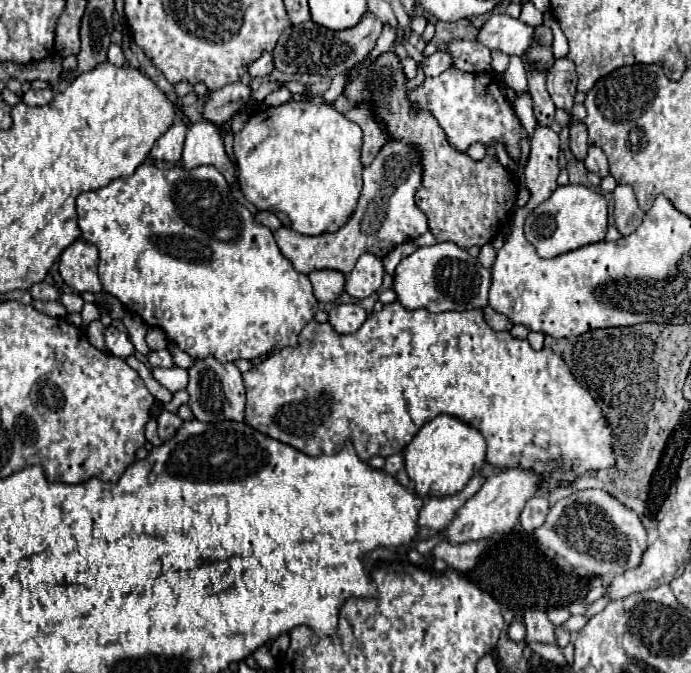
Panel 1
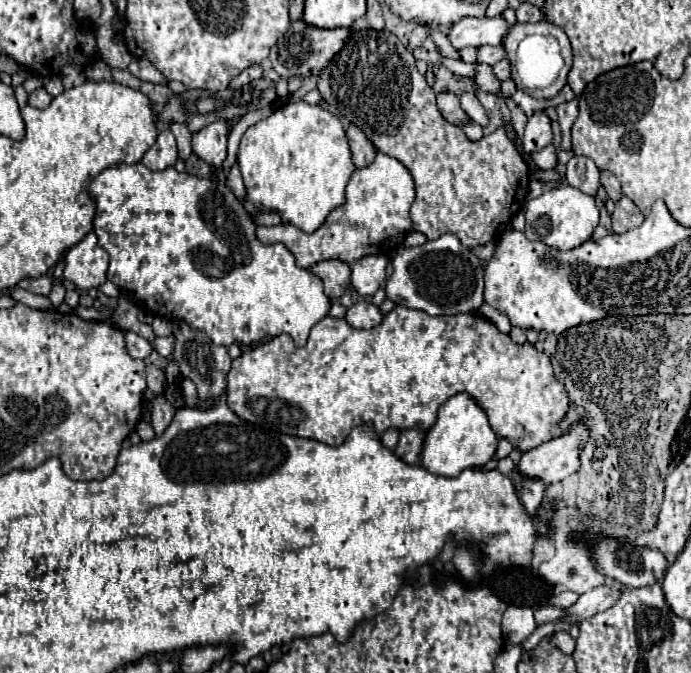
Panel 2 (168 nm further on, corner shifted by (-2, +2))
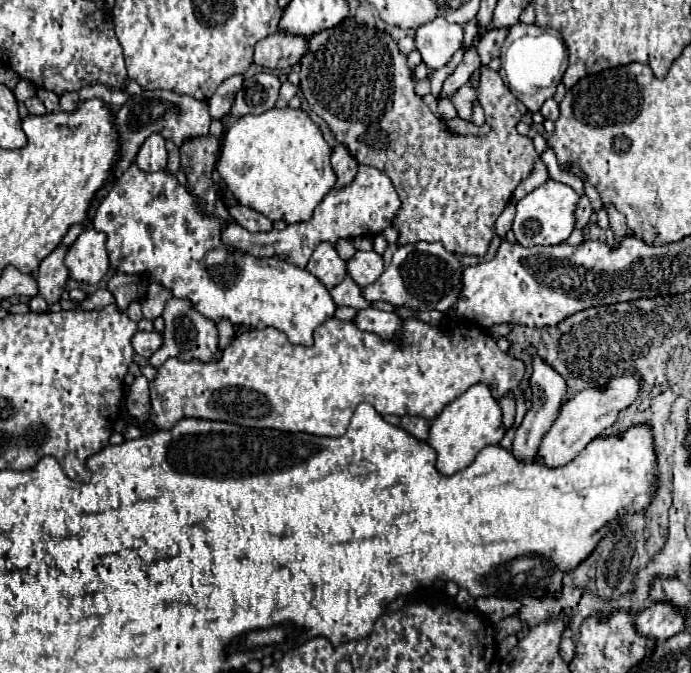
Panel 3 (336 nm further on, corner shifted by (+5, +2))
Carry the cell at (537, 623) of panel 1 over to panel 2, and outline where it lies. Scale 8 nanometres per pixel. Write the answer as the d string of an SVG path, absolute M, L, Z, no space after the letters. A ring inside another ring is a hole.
M554 632L554 644L564 652L564 654L572 654L576 640L568 634L568 632Z

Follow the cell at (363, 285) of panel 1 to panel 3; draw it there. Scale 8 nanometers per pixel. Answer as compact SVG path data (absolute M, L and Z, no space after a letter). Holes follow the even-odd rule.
M357 250L355 256L347 262L347 272L349 272L349 276L353 278L353 282L357 286L365 288L365 286L373 284L381 276L383 260L373 250L369 250L369 252Z

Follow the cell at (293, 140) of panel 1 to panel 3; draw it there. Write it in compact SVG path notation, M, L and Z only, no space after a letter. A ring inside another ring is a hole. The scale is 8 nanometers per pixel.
M271 108L259 116L255 114L243 116L227 130L217 170L225 180L227 188L239 200L239 204L261 212L273 222L283 220L287 224L299 224L311 220L315 206L337 182L337 174L331 168L329 160L331 160L331 146L323 138L321 128L311 120L311 116L305 110Z

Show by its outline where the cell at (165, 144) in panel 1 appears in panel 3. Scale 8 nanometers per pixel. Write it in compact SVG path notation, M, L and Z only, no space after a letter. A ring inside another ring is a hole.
M151 134L139 154L137 154L137 166L145 172L155 172L155 170L163 170L167 166L167 150L165 150L165 138L161 134Z

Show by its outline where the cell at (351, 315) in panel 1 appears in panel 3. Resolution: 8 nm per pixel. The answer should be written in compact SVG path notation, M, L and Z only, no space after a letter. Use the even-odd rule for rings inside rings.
M365 308L359 310L355 316L355 326L359 326L359 330L365 332L373 332L379 334L381 338L395 338L401 326L401 318L393 312L383 312L377 308Z

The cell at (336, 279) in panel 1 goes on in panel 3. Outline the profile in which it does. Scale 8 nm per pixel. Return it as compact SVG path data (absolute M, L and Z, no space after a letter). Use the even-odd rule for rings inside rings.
M321 242L315 248L313 256L309 258L307 270L315 274L327 286L327 290L333 290L347 276L345 260L339 258L339 254L335 252L335 248L329 242Z

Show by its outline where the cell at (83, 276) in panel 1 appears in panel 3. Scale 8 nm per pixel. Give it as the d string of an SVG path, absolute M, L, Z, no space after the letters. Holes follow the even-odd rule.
M93 226L83 228L83 232L65 256L69 278L79 284L97 284L107 274L109 260L105 240L107 236L103 232L93 230Z

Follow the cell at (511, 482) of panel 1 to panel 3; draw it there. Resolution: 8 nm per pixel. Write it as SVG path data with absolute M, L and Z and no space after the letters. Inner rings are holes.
M625 374L621 378L613 378L605 390L587 388L579 392L573 400L567 400L559 412L559 418L553 422L551 430L543 436L543 442L539 444L537 458L543 458L545 466L565 466L575 456L583 452L583 446L591 442L591 438L597 438L603 434L615 420L619 410L627 408L639 394L639 384L635 376Z

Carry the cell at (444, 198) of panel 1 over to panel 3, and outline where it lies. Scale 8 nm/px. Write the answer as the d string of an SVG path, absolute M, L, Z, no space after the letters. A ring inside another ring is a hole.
M349 16L339 26L311 36L309 52L301 60L301 84L311 110L329 124L339 142L345 142L347 148L351 146L355 160L359 164L375 166L391 178L401 198L401 208L393 222L399 230L399 244L425 240L443 242L453 254L483 256L487 252L489 242L495 236L495 220L511 200L519 182L531 174L533 164L539 158L531 138L525 138L515 130L521 112L517 110L517 98L503 84L499 72L485 68L479 80L479 102L491 124L491 132L483 138L451 132L443 118L435 116L415 92L415 78L407 66L407 56L399 54L397 42L387 32L369 28Z

